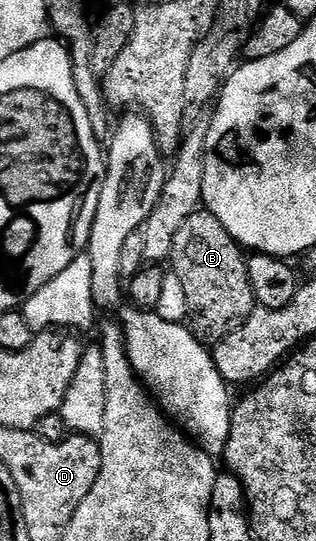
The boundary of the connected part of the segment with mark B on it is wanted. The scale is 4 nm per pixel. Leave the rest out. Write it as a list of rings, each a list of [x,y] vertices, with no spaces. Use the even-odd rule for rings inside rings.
[[[201,210],[186,218],[174,237],[170,267],[171,275],[178,277],[186,290],[191,330],[205,346],[214,346],[226,334],[238,330],[258,307],[250,286],[245,249],[212,212]]]

